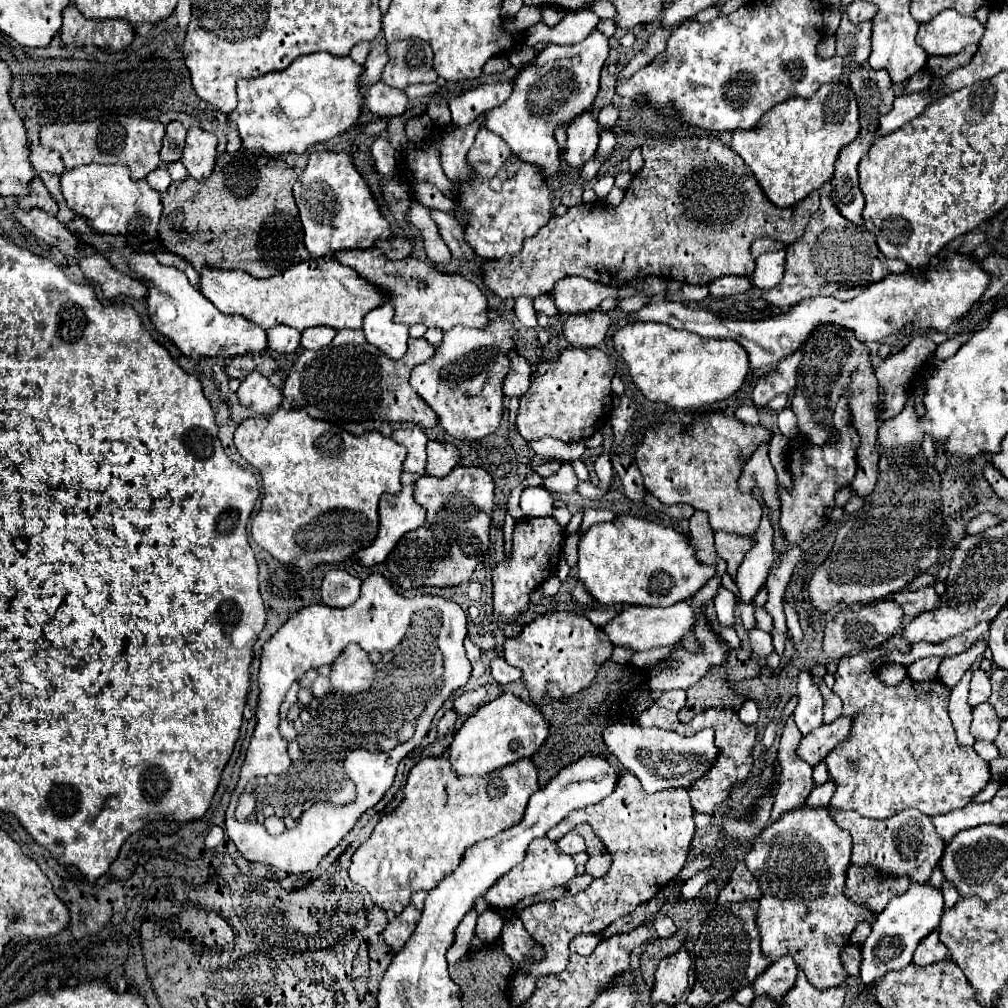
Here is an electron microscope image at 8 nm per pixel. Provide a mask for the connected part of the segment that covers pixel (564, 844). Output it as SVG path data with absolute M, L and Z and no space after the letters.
M569 832L565 834L561 840L557 840L557 846L565 852L565 854L575 854L575 852L583 852L585 850L585 842L579 834Z

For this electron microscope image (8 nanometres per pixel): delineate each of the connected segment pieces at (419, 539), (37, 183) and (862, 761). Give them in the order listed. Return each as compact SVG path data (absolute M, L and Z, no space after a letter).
M459 464L451 474L437 478L437 476L421 476L415 484L415 500L427 510L427 520L421 528L407 532L393 552L387 558L387 568L397 576L399 586L405 590L419 588L419 586L459 586L471 578L475 566L480 559L491 550L491 536L489 526L492 523L492 509L494 503L494 480L479 466L463 466Z
M33 176L31 184L29 184L29 194L27 196L17 196L17 206L19 208L41 208L45 210L47 214L57 214L57 202L49 196L47 188L43 186L41 178L39 176Z
M895 634L883 648L839 660L833 692L843 700L843 714L855 716L855 720L849 738L825 758L837 786L829 808L851 808L873 820L887 820L905 808L919 808L927 816L963 808L989 784L989 764L973 748L957 744L947 710L949 688L941 680L915 682L907 678L901 686L889 688L875 678L875 668L869 662L893 648L909 652L903 638Z

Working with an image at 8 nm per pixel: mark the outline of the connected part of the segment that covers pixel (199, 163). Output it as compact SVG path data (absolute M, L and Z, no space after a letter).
M191 126L187 130L187 140L181 156L181 162L187 168L189 176L193 176L195 180L207 178L213 170L215 158L217 158L217 136L197 126Z

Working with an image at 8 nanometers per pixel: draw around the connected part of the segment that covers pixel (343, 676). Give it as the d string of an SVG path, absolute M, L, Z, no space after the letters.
M355 644L345 646L345 650L331 664L329 680L333 690L341 694L361 694L369 690L375 676L375 668L371 661L377 664L382 655L380 652L371 652L367 656L367 652L363 652Z

